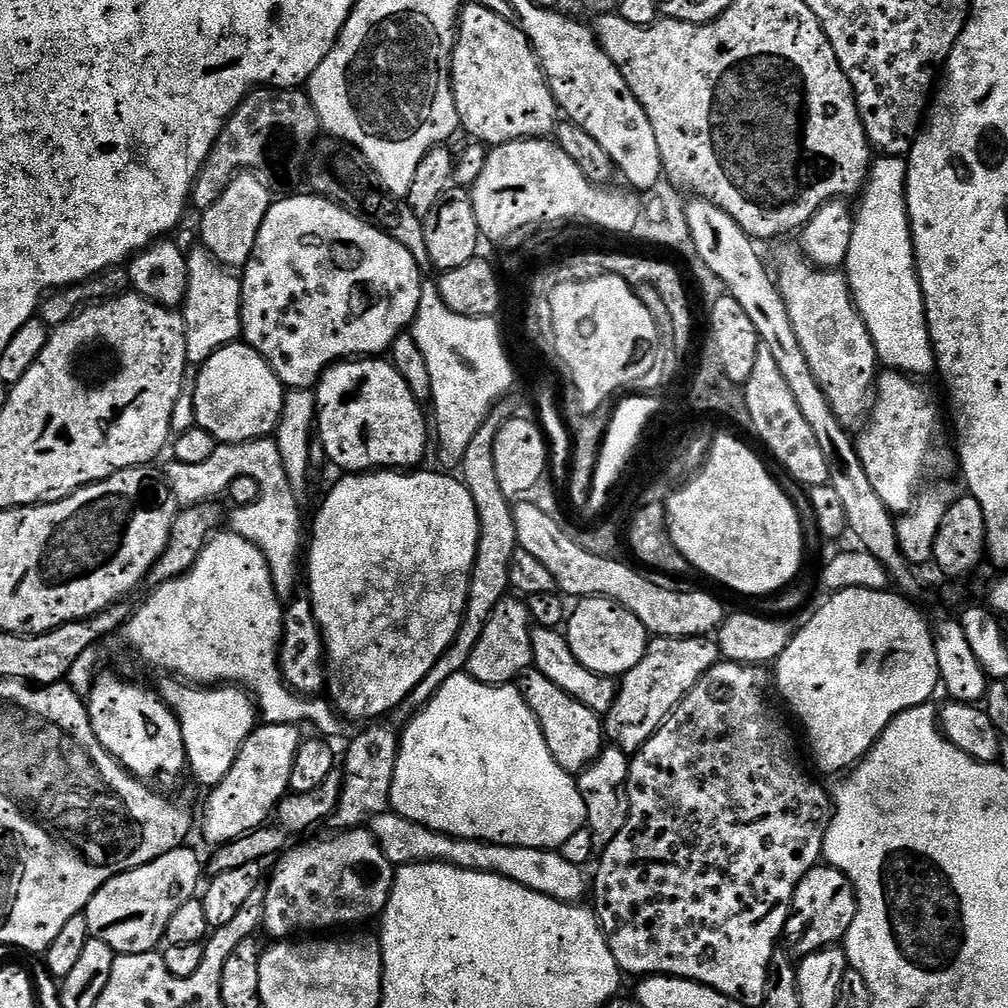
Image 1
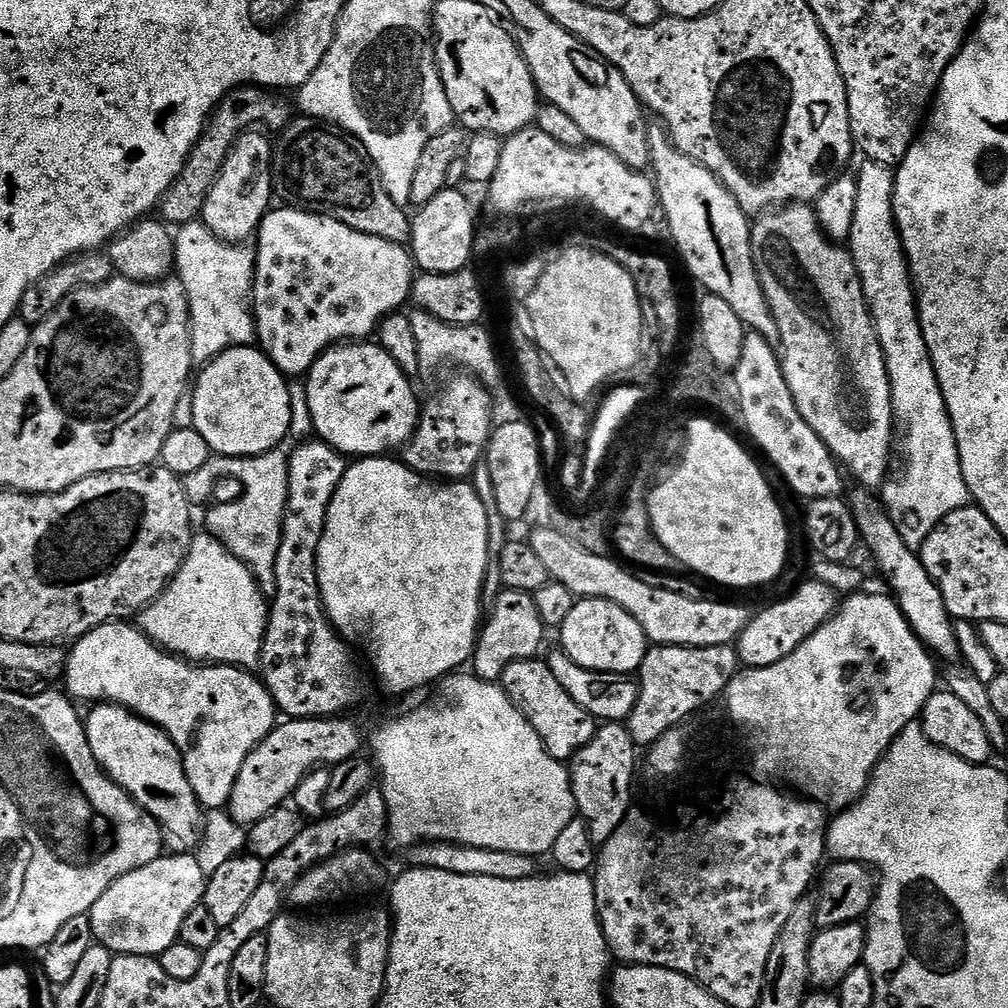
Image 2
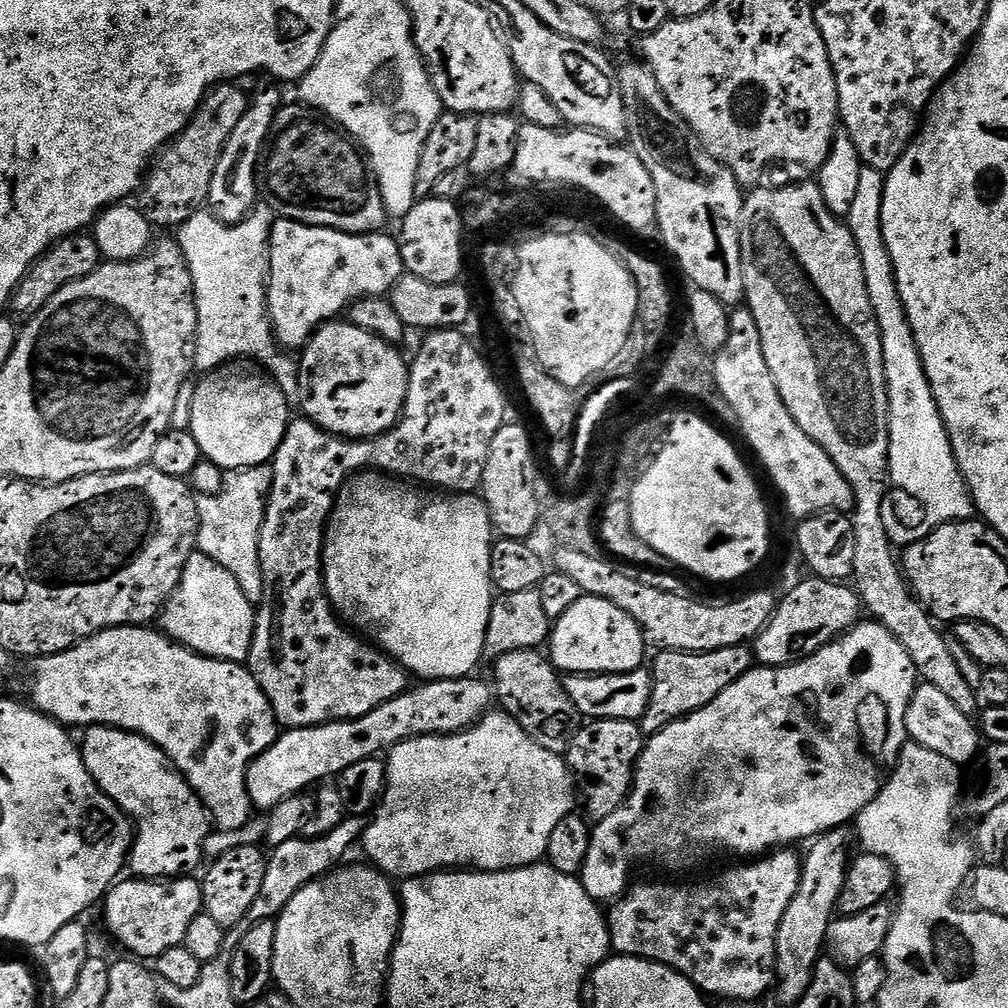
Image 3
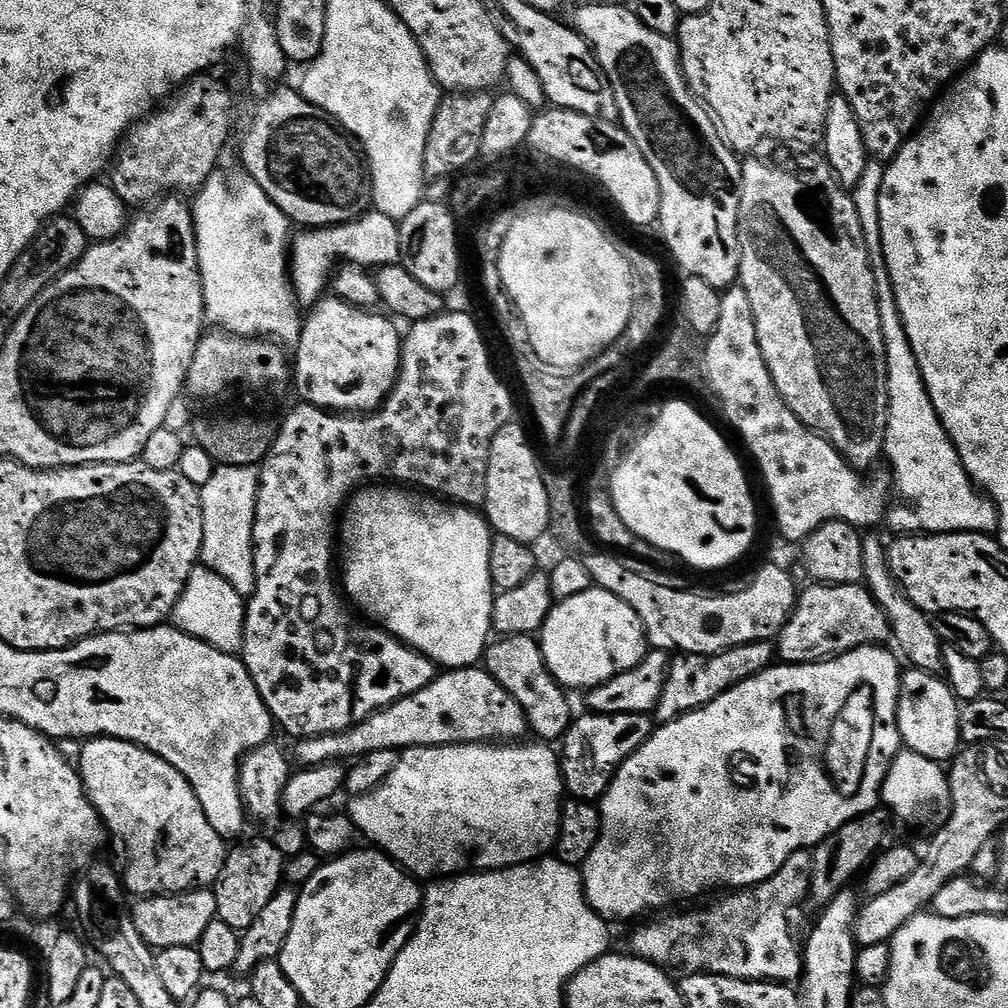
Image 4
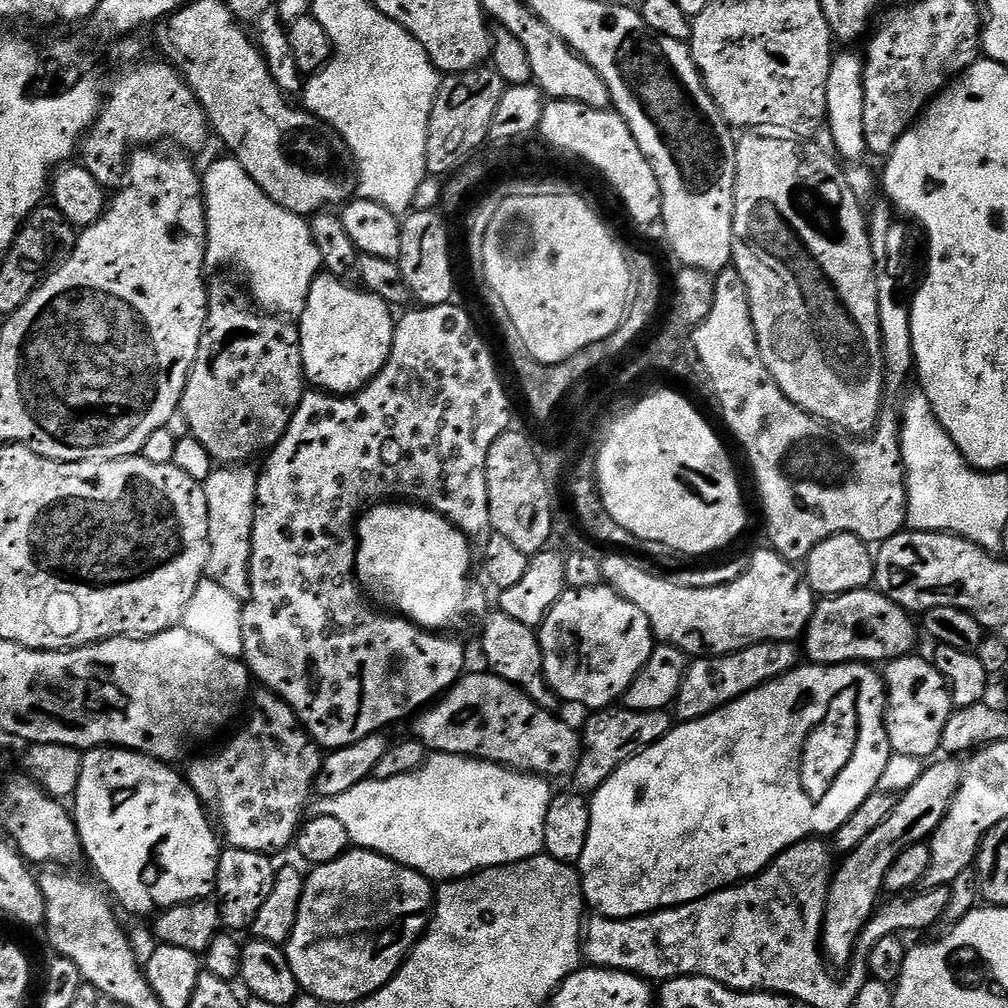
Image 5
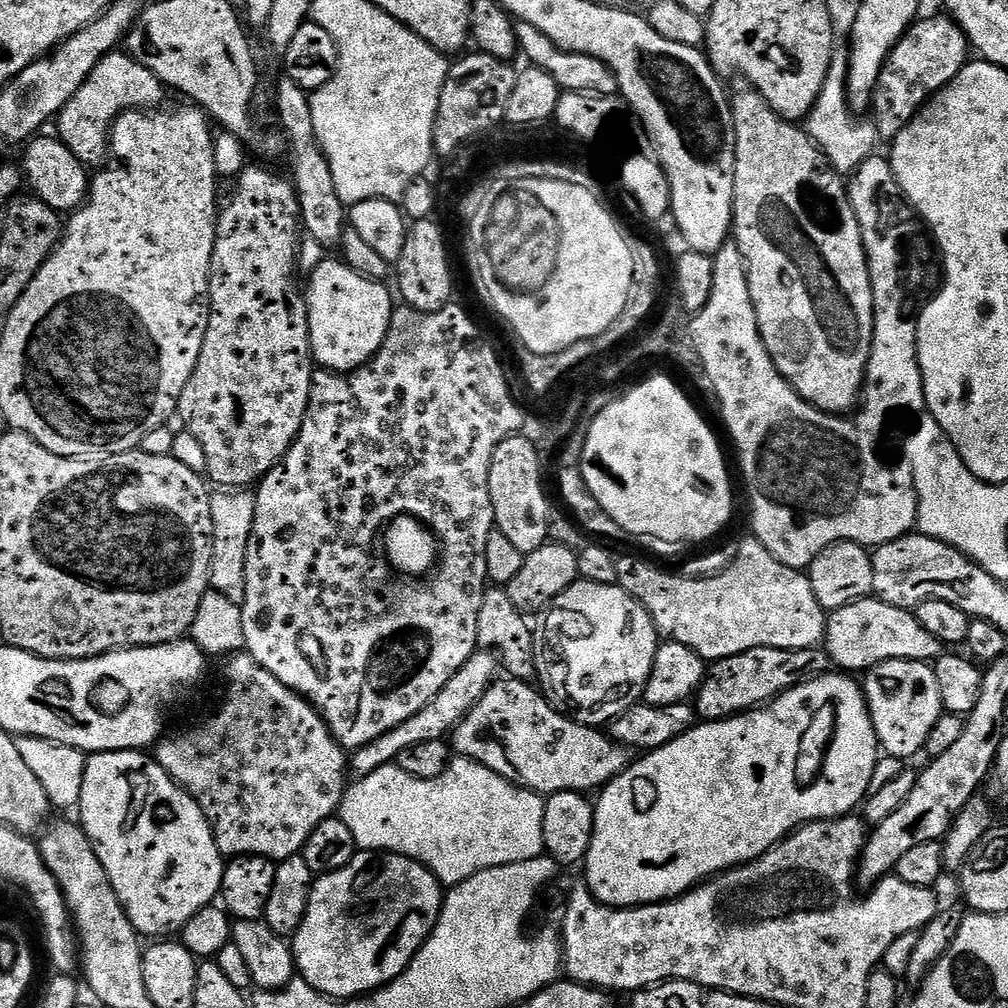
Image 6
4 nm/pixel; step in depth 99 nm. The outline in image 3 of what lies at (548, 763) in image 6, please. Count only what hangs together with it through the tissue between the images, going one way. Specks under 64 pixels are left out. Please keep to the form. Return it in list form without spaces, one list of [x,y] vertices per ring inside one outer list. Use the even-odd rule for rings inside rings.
[[[476,679],[420,682],[417,683],[417,688],[416,685],[409,687],[408,691],[398,698],[390,698],[390,702],[382,702],[382,706],[370,710],[370,714],[362,718],[334,720],[330,724],[315,724],[281,731],[276,741],[248,767],[246,778],[248,797],[252,799],[257,809],[271,810],[278,806],[278,802],[303,793],[305,791],[303,788],[311,789],[329,778],[339,777],[340,772],[346,770],[346,766],[354,766],[354,762],[362,762],[362,758],[380,756],[385,750],[391,750],[393,746],[401,744],[404,740],[413,740],[415,736],[448,736],[453,732],[463,732],[465,728],[472,727],[494,704],[493,689],[489,685],[487,688],[482,681]]]

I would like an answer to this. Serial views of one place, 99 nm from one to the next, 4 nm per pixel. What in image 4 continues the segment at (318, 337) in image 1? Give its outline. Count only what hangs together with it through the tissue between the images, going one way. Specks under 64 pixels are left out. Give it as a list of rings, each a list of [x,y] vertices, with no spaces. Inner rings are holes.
[[[375,210],[368,211],[366,215],[359,216],[349,224],[334,224],[301,233],[290,244],[292,288],[296,291],[296,300],[301,306],[311,306],[325,299],[330,281],[341,262],[369,270],[401,263],[400,225],[397,221],[386,218],[386,214]]]

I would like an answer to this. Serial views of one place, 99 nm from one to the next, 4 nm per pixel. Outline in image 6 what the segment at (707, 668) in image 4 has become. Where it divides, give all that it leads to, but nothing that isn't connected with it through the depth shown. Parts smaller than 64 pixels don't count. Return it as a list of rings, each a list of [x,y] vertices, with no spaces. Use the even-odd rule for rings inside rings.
[[[823,647],[815,648],[755,648],[746,650],[742,654],[734,654],[730,658],[722,658],[715,661],[705,671],[704,681],[700,683],[694,697],[694,707],[697,717],[701,721],[729,720],[732,716],[738,716],[742,712],[750,712],[753,708],[769,703],[781,696],[786,690],[790,690],[795,684],[803,684],[811,680],[813,676],[827,673],[830,668],[830,661],[827,652]]]

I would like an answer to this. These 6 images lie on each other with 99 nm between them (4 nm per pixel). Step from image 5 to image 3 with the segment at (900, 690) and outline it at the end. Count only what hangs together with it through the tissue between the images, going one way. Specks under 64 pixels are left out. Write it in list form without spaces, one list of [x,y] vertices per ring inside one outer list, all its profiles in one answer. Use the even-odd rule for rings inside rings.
[[[921,683],[910,698],[910,706],[906,710],[906,730],[915,743],[926,746],[926,750],[934,750],[934,754],[942,754],[950,762],[965,766],[980,752],[982,736],[974,723],[973,717],[963,712],[938,686]]]

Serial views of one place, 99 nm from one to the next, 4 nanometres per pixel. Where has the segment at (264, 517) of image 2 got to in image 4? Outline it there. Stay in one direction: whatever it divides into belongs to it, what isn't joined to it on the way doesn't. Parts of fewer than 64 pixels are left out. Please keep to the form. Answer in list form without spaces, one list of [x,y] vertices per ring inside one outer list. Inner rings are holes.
[[[225,464],[200,490],[202,498],[202,550],[200,564],[214,570],[238,594],[251,598],[256,589],[254,570],[254,518],[260,489],[260,470],[255,464]]]

